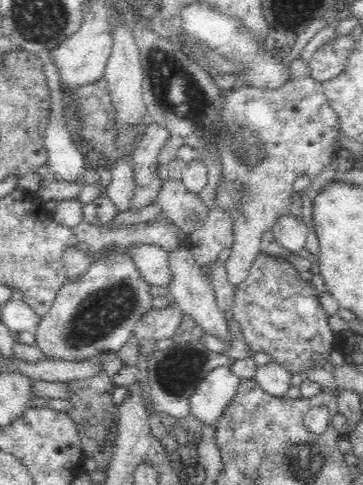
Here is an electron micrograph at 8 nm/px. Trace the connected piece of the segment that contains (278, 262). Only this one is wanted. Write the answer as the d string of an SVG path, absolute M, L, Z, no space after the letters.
M260 252L260 256L254 260L250 268L250 274L236 286L232 314L234 314L234 322L242 330L242 336L250 348L250 354L264 352L272 356L272 360L284 364L292 376L296 374L306 376L306 372L322 370L332 352L346 354L342 352L344 338L340 338L330 328L330 316L326 316L324 308L320 306L320 292L312 286L312 280L302 280L298 270L280 256L268 256L266 252Z

